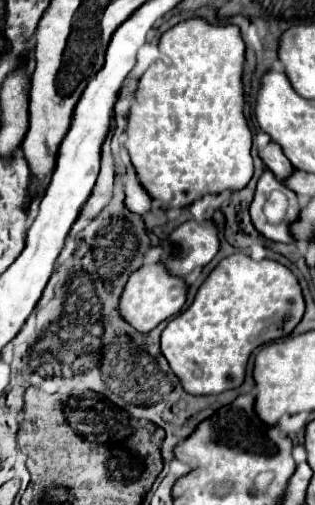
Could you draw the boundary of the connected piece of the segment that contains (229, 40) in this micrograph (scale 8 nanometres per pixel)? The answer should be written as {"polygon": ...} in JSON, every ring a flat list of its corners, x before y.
{"polygon":[[189,19,161,35,159,59,139,79,125,141,139,183,161,209,187,207,209,193,239,191,251,181,251,131,243,117,243,61,245,43,235,25,207,25,203,19]]}

